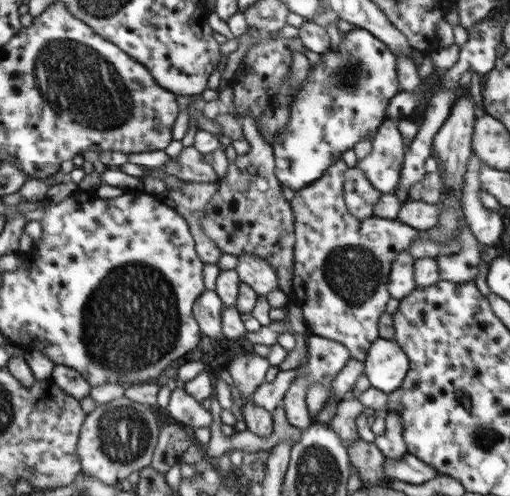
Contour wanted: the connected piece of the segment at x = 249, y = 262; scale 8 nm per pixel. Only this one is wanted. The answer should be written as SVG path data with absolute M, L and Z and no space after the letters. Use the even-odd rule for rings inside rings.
M247 254L237 257L238 266L235 271L240 281L250 285L258 295L268 296L270 291L278 287L278 274L264 259Z

